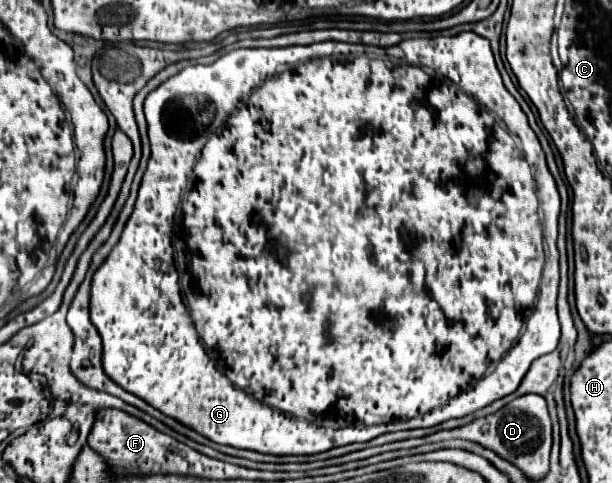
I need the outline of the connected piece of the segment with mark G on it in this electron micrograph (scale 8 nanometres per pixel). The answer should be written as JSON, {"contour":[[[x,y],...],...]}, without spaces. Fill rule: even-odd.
{"contour":[[[465,31],[455,37],[407,39],[393,45],[393,55],[385,51],[381,57],[369,57],[369,53],[357,53],[357,45],[349,43],[345,51],[333,57],[329,55],[333,55],[333,41],[283,49],[235,49],[211,65],[185,67],[151,91],[143,105],[151,157],[139,185],[133,213],[121,231],[121,239],[93,273],[89,317],[103,339],[105,373],[125,391],[145,399],[183,425],[197,429],[197,433],[213,443],[271,455],[313,455],[357,441],[371,441],[389,431],[435,427],[447,419],[465,417],[513,393],[531,363],[559,345],[559,191],[527,115],[501,81],[489,41],[473,31]],[[457,85],[461,85],[465,93],[477,97],[477,101],[461,93]],[[179,197],[185,229],[173,229]],[[519,197],[535,197],[527,199],[527,203],[535,207],[533,215],[521,211],[523,199]],[[171,229],[179,231],[179,237],[173,233],[173,241],[185,237],[187,231],[189,245],[177,245],[181,251],[181,269],[175,269],[173,263]]]}

